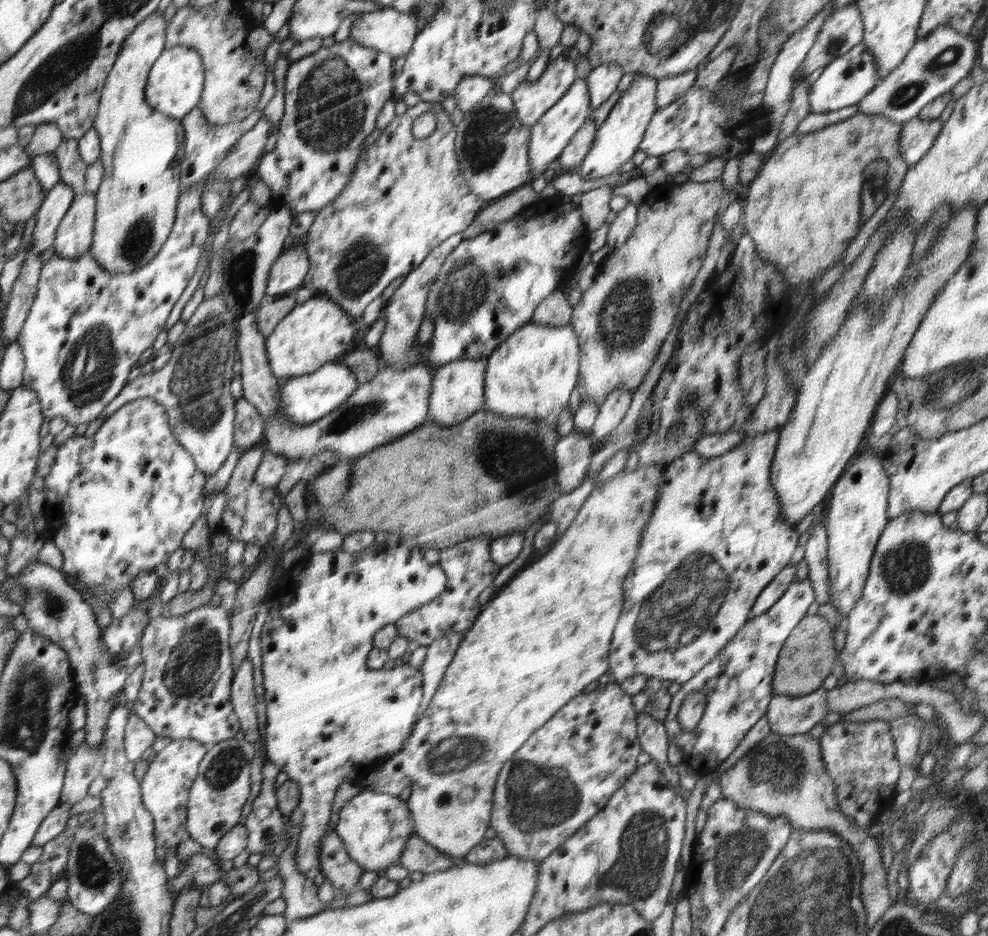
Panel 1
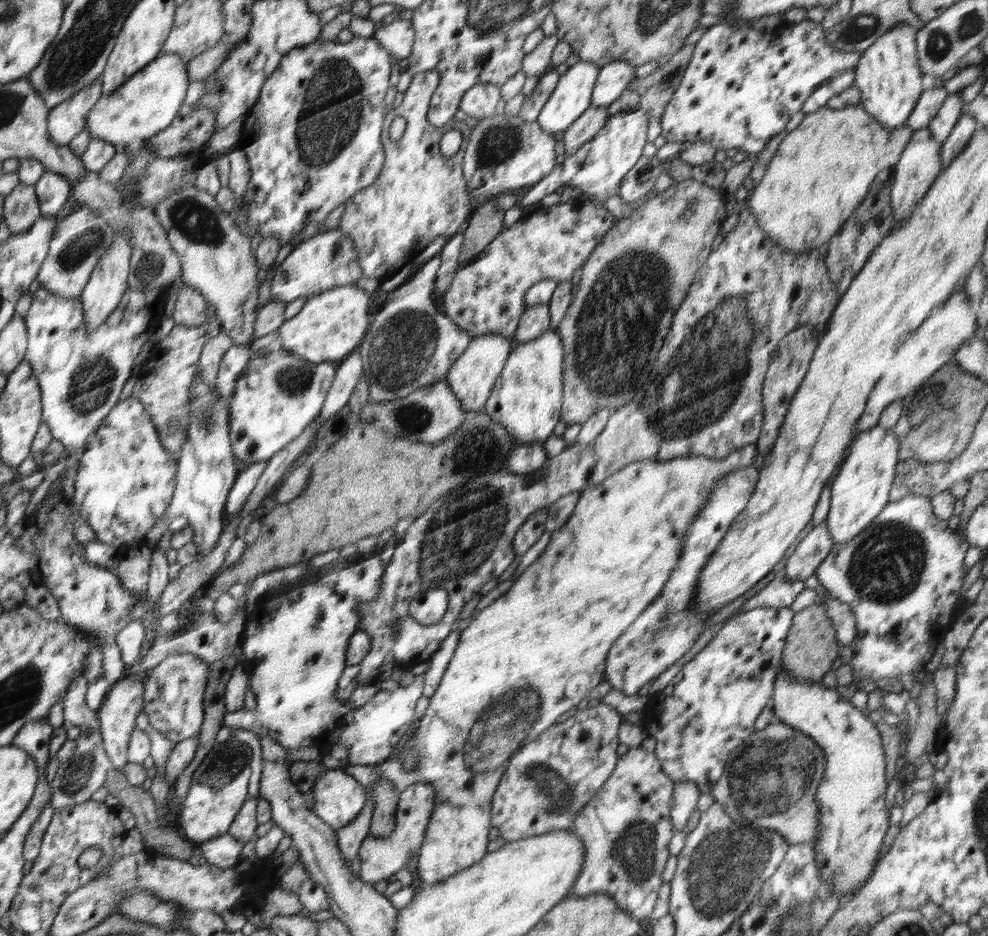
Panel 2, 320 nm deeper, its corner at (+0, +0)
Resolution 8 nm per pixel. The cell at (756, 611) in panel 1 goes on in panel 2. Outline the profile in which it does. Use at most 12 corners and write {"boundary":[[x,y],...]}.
{"boundary":[[826,521],[796,545],[780,573],[803,582],[833,545]]}

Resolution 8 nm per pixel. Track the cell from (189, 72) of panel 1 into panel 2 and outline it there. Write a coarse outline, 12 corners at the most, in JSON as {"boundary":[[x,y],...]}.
{"boundary":[[166,53],[101,95],[90,139],[117,148],[166,130],[189,93]]}

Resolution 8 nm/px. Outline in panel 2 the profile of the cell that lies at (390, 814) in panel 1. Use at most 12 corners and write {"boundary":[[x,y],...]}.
{"boundary":[[327,769],[311,792],[318,818],[336,830],[366,804],[366,788]]}

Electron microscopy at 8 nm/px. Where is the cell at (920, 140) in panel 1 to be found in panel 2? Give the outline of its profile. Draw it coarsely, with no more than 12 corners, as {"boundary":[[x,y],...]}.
{"boundary":[[960,93],[948,95],[929,123],[932,138],[942,144],[960,119]]}

